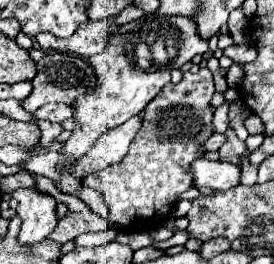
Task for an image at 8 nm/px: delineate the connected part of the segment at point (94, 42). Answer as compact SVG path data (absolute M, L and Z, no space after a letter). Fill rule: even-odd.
M88 20L84 22L74 36L62 40L48 32L42 32L36 36L36 42L42 50L58 50L58 52L74 52L82 56L96 56L106 48L106 36L110 28L106 20Z

